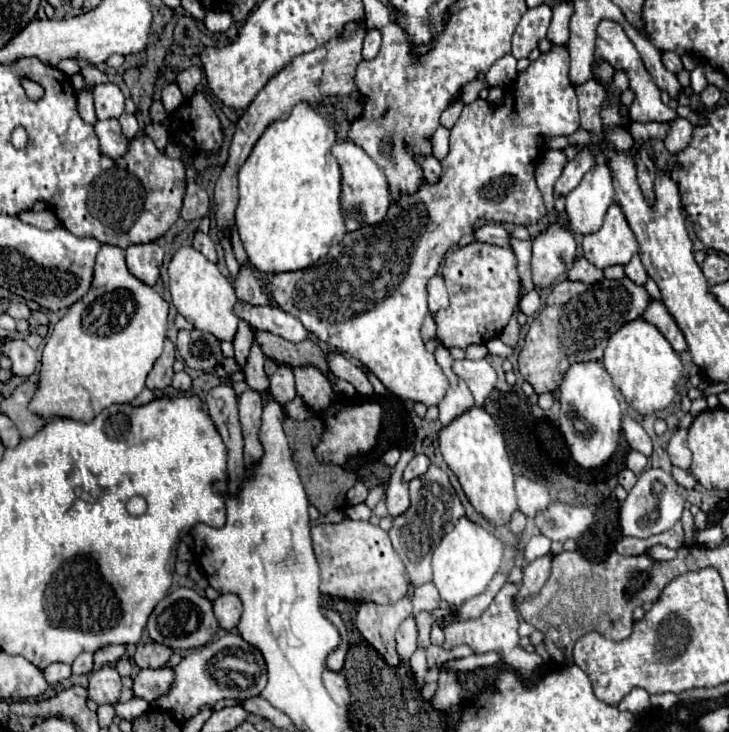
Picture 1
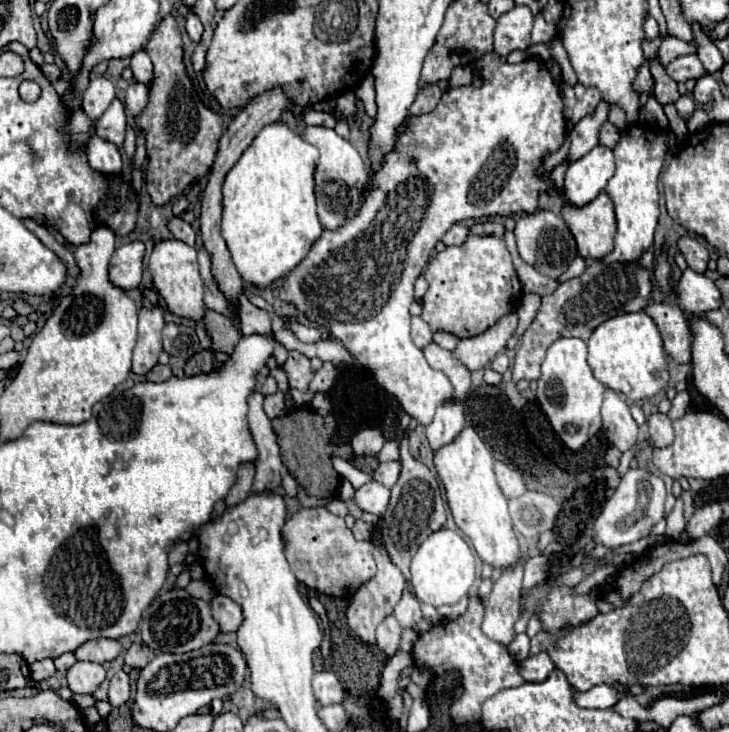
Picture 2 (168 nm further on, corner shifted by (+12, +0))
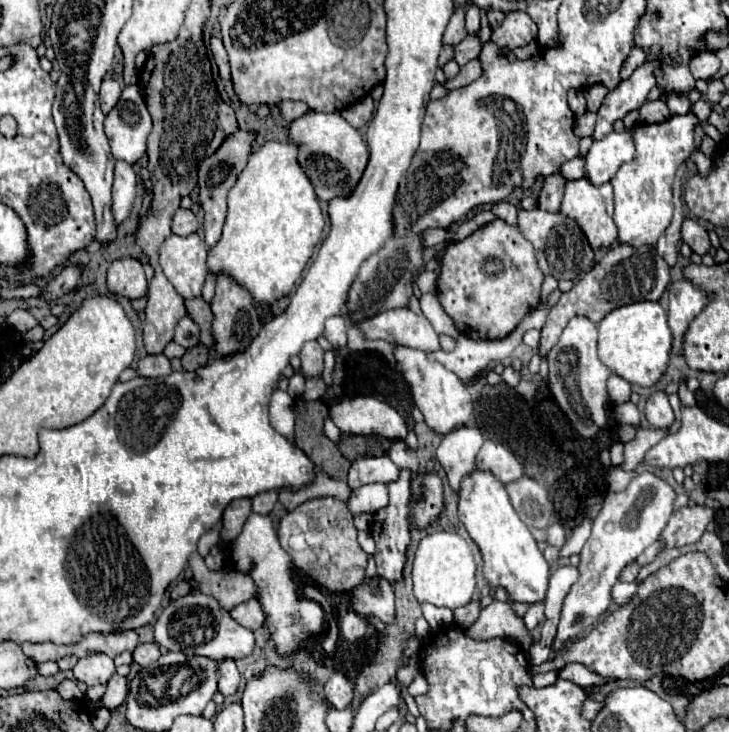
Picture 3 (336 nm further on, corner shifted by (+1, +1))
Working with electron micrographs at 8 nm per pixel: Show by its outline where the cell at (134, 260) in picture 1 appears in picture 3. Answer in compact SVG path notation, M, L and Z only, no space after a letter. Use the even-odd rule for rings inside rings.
M137 258L115 260L107 270L107 288L125 298L141 298L147 292L147 278Z

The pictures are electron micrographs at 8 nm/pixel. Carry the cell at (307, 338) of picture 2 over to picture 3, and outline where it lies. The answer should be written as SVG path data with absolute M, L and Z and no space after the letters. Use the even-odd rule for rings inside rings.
M331 316L327 322L325 322L325 330L323 330L323 336L333 344L333 348L341 348L347 344L347 328L345 328L345 320L343 316Z

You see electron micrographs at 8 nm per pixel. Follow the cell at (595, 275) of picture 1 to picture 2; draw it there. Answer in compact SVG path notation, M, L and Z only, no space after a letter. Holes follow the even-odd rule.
M504 231L504 241L506 241L506 247L512 255L512 261L516 265L516 271L518 271L518 277L520 277L520 283L522 283L522 289L524 293L538 293L538 295L550 295L556 287L558 287L558 281L556 279L550 279L546 275L540 275L534 267L526 265L518 251L516 251L516 241L514 241L514 235L512 231Z

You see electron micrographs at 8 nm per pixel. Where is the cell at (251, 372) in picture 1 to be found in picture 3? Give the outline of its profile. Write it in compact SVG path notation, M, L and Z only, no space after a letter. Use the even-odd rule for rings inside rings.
M269 490L269 492L261 492L253 498L253 512L257 514L269 514L277 502L279 490Z

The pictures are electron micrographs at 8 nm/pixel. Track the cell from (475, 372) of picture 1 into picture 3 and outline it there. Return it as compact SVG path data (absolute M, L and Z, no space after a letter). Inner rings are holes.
M409 308L387 310L355 326L361 328L367 338L393 340L393 342L423 350L427 354L441 350L439 334L433 330L429 320L425 316L413 314Z

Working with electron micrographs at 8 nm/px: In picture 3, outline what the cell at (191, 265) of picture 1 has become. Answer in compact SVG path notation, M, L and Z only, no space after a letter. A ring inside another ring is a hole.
M171 234L161 246L159 246L159 264L167 276L167 280L173 284L177 294L183 300L199 298L205 276L207 276L207 248L199 234L191 234L187 238L179 238L177 234Z

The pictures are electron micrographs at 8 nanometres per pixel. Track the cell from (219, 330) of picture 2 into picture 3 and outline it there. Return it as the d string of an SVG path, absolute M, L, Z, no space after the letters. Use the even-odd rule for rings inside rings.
M193 298L191 302L185 302L185 308L187 308L187 314L199 324L201 328L201 342L213 350L215 346L215 338L213 338L213 332L211 332L211 326L213 326L213 310L211 310L211 304L205 302L203 298Z

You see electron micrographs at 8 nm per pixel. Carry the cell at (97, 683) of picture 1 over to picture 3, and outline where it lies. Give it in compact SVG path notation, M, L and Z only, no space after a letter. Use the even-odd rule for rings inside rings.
M93 654L81 658L73 668L73 674L79 682L85 682L87 686L107 684L109 678L115 674L115 664L107 654Z

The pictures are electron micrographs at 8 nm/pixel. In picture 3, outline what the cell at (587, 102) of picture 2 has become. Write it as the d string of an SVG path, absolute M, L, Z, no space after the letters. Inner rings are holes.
M593 84L593 86L585 88L585 100L587 100L587 112L597 112L607 92L609 92L609 90L607 90L605 86L601 86L601 84Z

